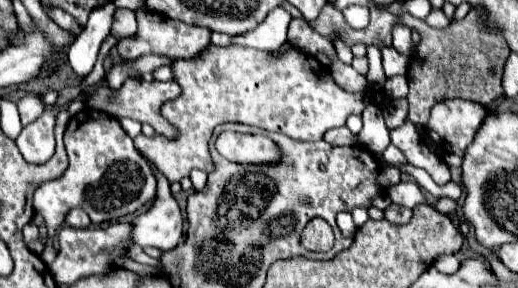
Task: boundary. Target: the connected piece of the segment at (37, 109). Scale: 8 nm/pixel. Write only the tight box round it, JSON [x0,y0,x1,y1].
[17,95,45,125]

